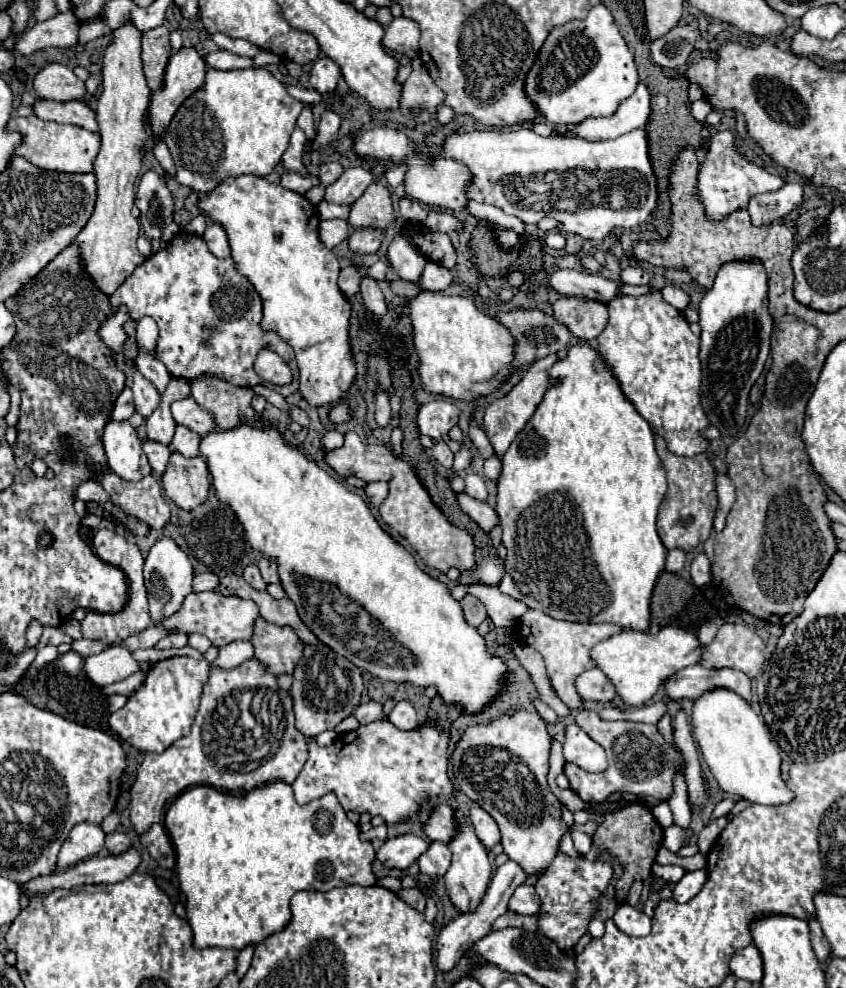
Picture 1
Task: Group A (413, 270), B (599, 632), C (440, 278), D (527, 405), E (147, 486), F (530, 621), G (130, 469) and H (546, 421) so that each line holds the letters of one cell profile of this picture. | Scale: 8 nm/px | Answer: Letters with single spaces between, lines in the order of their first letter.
A
B F
C
D
E
G
H

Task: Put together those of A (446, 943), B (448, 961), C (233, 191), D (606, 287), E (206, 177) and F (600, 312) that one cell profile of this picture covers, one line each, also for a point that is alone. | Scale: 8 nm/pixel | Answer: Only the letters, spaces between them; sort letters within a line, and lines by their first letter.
A B
C
D
E
F

